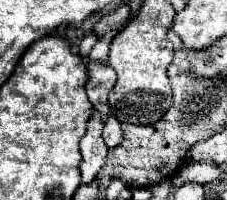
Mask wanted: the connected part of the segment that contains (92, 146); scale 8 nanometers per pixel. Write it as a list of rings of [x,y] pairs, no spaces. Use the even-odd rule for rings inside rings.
[[[92,110],[88,130],[80,140],[80,150],[82,150],[82,164],[80,164],[82,182],[92,182],[98,170],[104,166],[104,158],[108,152],[108,146],[102,140],[102,118],[96,110]]]

